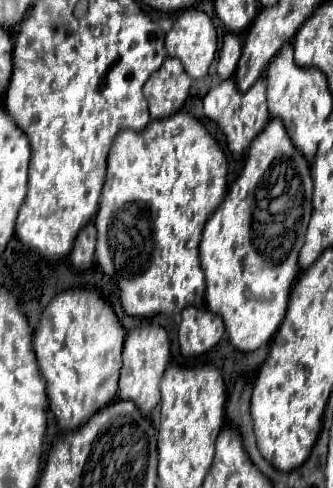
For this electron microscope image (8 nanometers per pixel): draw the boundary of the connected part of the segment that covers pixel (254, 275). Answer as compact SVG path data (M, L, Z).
M270 117L262 133L254 137L248 147L244 167L236 181L230 185L220 207L208 217L202 243L200 243L200 261L206 275L206 307L212 313L218 313L224 319L226 333L232 345L240 351L256 351L268 343L282 317L286 313L288 295L294 279L298 277L298 251L302 247L306 225L312 213L312 177L306 157L294 147L288 137L284 123L276 117Z

